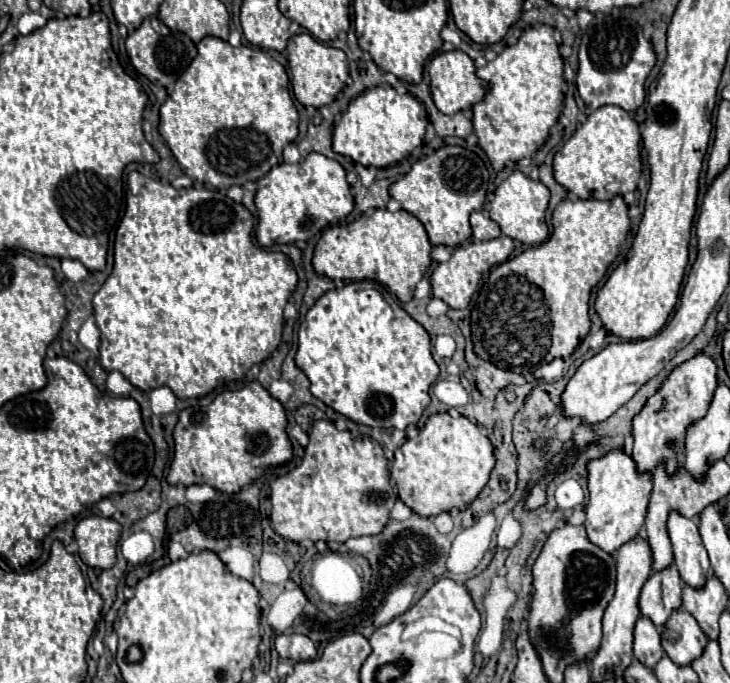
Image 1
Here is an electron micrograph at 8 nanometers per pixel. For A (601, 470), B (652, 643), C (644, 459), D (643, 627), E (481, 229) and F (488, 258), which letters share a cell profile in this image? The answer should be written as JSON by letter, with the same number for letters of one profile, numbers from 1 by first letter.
{"A":1,"B":2,"C":3,"D":2,"E":4,"F":5}

